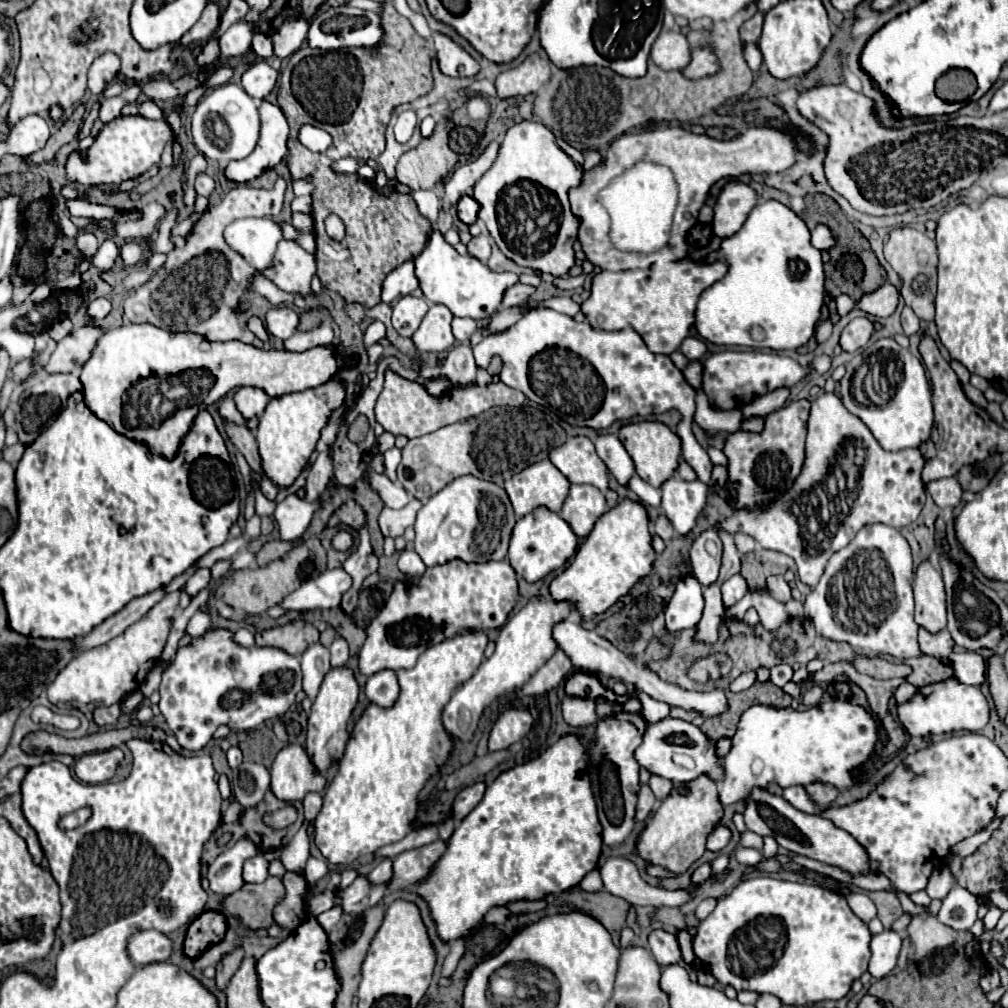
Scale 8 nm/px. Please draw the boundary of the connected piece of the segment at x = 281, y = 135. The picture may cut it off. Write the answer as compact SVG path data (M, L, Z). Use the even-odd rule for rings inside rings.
M262 102L260 106L260 140L250 156L244 160L228 162L224 176L230 182L244 184L258 178L262 172L274 168L286 156L286 140L288 140L288 122L282 110L276 104Z

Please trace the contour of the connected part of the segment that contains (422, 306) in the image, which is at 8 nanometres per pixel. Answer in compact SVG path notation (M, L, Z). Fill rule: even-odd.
M402 296L394 304L392 326L396 328L396 332L400 336L412 336L418 330L418 326L420 326L426 312L428 312L428 302L424 298Z

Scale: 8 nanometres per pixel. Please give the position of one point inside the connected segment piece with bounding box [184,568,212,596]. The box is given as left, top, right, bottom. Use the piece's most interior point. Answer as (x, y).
(200, 580)

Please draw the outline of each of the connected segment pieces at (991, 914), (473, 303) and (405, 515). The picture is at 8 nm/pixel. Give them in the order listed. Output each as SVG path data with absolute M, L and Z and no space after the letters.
M990 906L990 908L988 908L988 914L986 914L986 918L984 918L984 930L986 930L988 934L994 932L1000 916L1002 916L1002 910L998 910L996 906Z
M438 230L432 232L430 242L416 258L416 276L430 302L444 304L454 316L468 316L474 320L490 318L498 310L498 304L502 304L504 292L514 286L518 278L514 272L494 272L474 256L460 256Z
M410 500L410 504L406 504L406 508L400 510L392 510L392 508L384 508L380 514L380 530L382 536L390 536L390 538L398 538L404 534L404 530L408 526L414 524L416 520L416 512L422 506L420 500Z

